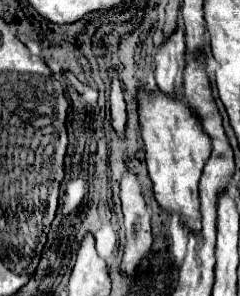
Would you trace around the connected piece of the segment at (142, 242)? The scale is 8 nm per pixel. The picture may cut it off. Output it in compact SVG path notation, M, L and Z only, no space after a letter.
M126 172L120 182L120 200L124 210L126 238L128 238L122 268L128 274L134 274L136 264L152 246L152 232L150 232L150 214L142 196L142 188L132 172Z

